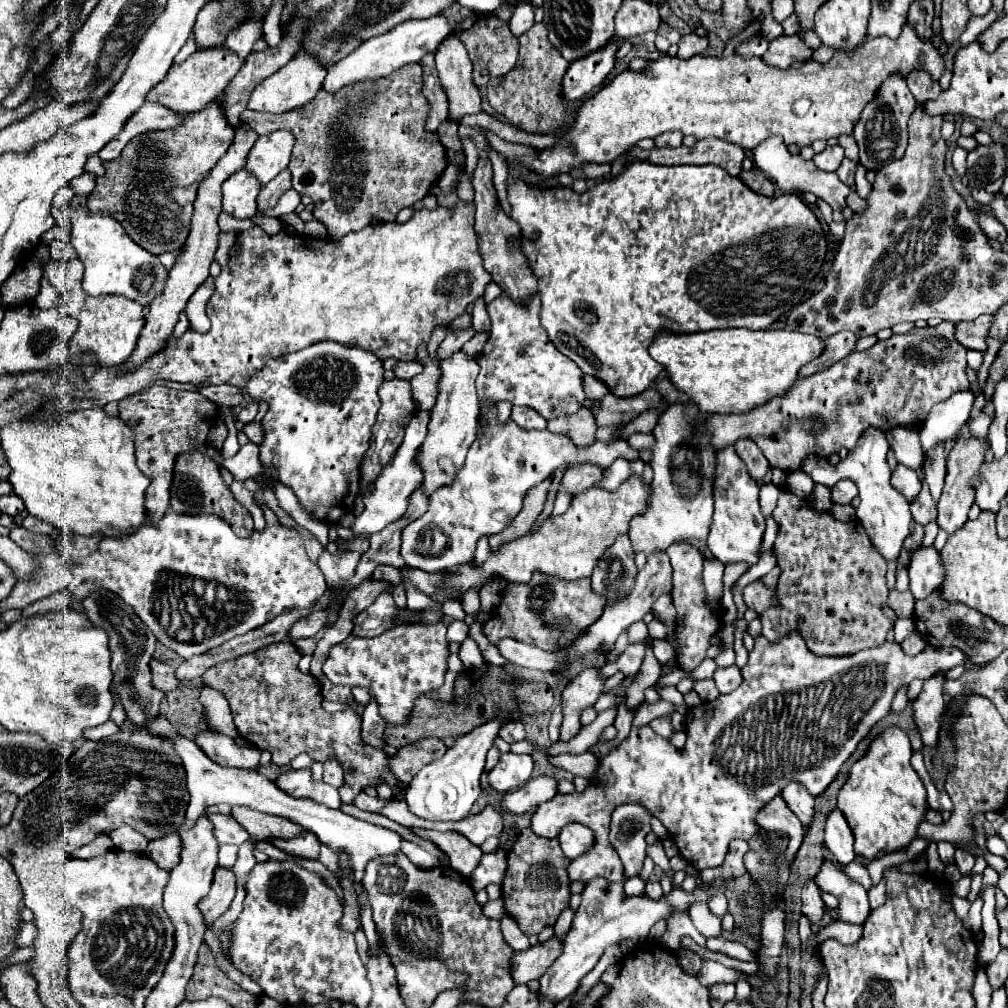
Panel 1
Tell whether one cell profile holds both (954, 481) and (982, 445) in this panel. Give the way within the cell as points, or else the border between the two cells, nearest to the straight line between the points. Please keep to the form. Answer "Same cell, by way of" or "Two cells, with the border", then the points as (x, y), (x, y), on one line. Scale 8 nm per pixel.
Same cell, by way of (956, 481)

